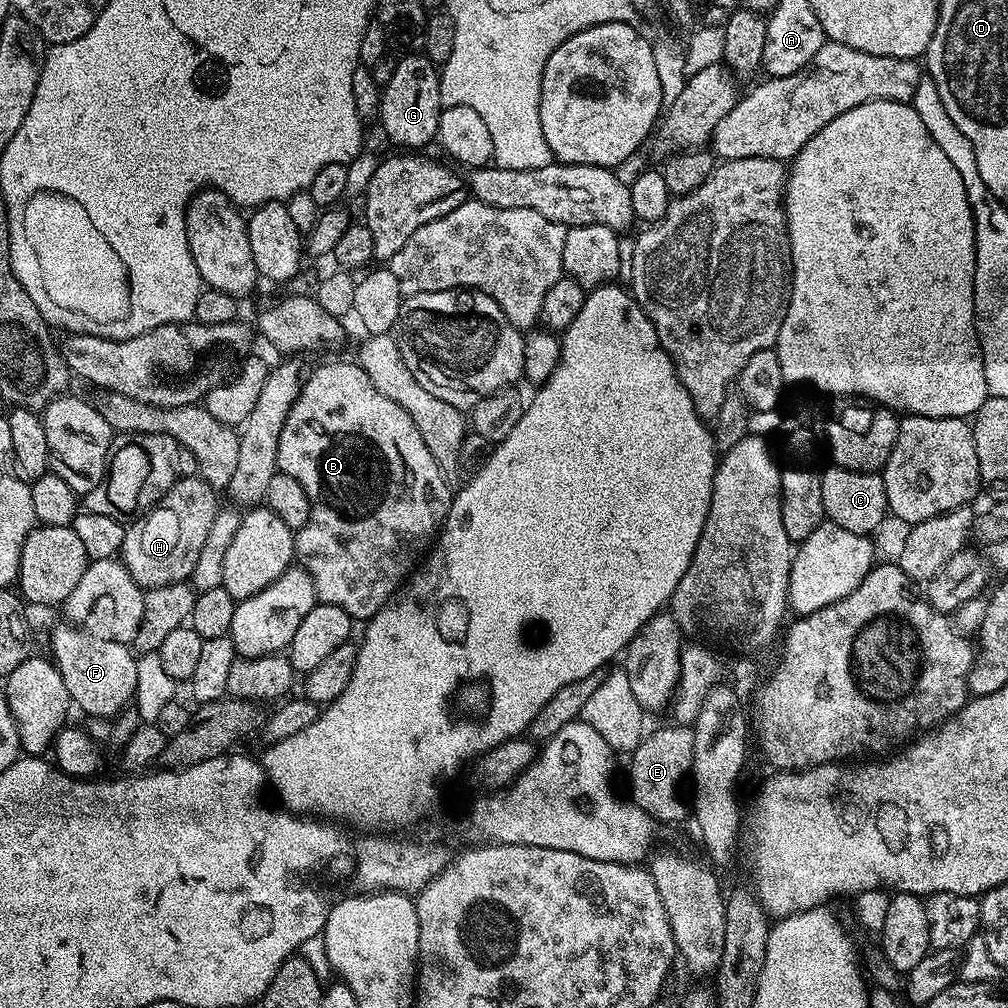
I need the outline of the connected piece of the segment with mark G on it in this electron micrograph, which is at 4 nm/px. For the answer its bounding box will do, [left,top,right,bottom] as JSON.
[380,54,440,150]

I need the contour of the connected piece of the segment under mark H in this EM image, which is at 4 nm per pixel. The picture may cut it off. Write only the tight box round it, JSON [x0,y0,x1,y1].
[119,475,218,588]

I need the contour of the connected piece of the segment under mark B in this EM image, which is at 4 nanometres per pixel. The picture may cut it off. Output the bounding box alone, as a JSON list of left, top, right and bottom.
[276,362,454,622]

